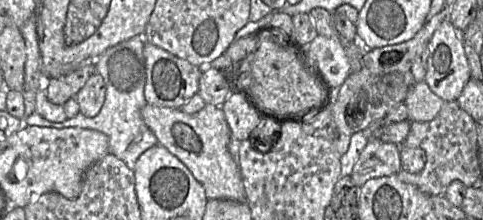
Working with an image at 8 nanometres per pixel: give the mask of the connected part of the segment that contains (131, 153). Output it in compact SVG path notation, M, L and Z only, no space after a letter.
M144 32L144 34L108 48L95 59L96 72L103 77L106 86L105 101L96 116L89 118L79 112L75 117L63 122L51 122L34 111L22 119L23 124L56 129L79 127L100 131L109 138L109 153L122 160L129 169L134 170L138 158L146 150L158 144L155 134L145 124L141 115L142 108L148 104L144 95L146 83L144 47L146 43Z

